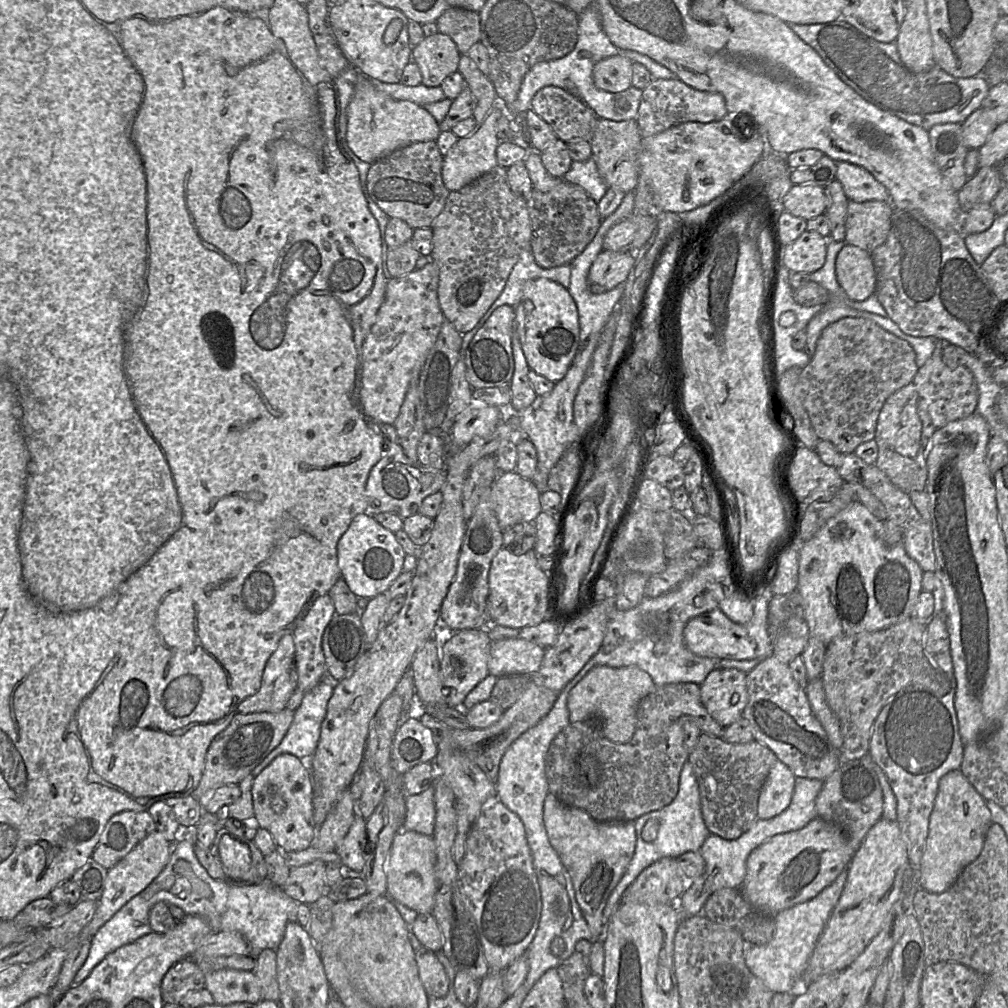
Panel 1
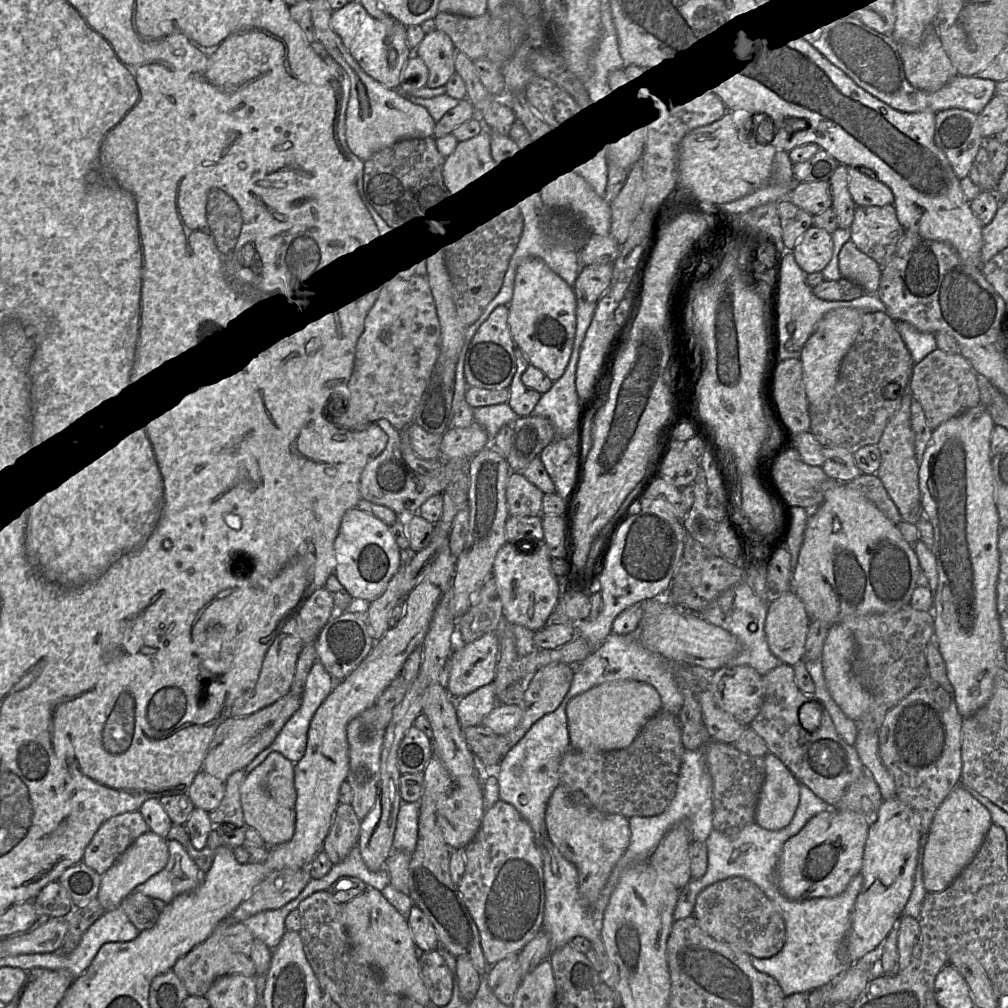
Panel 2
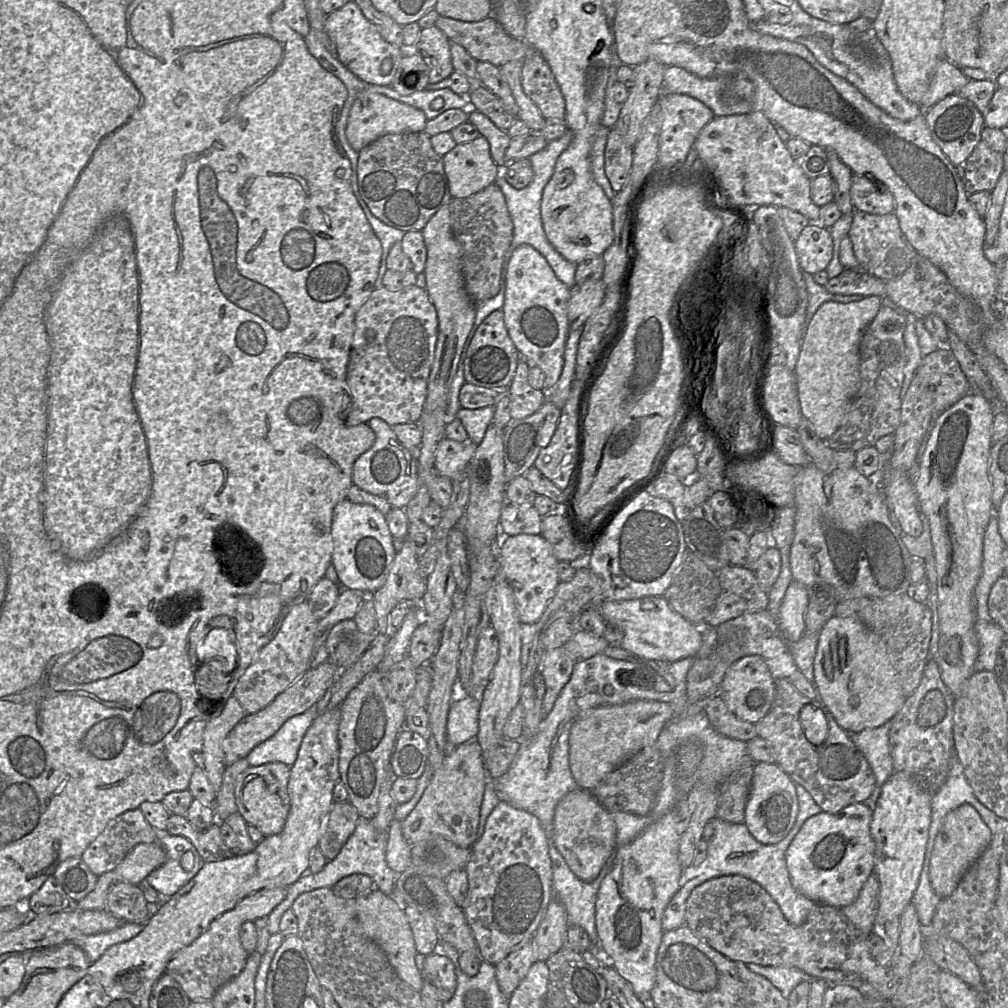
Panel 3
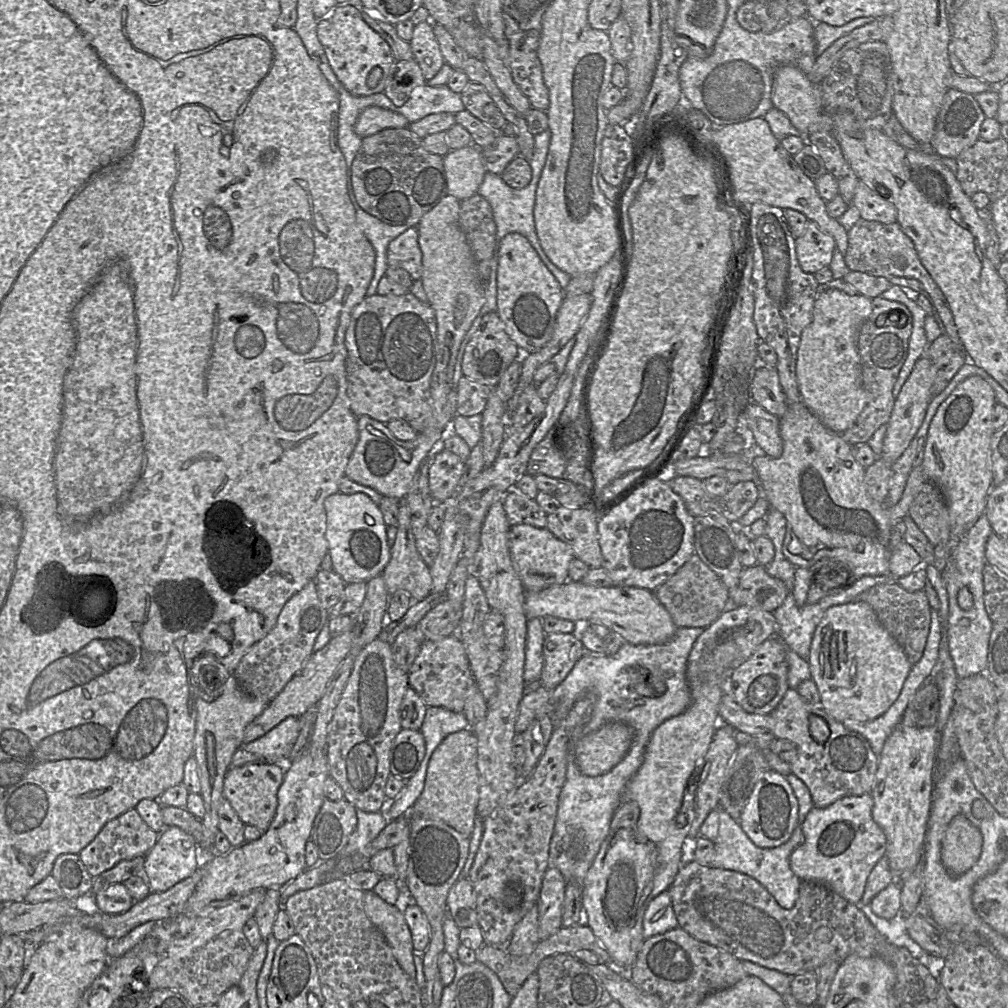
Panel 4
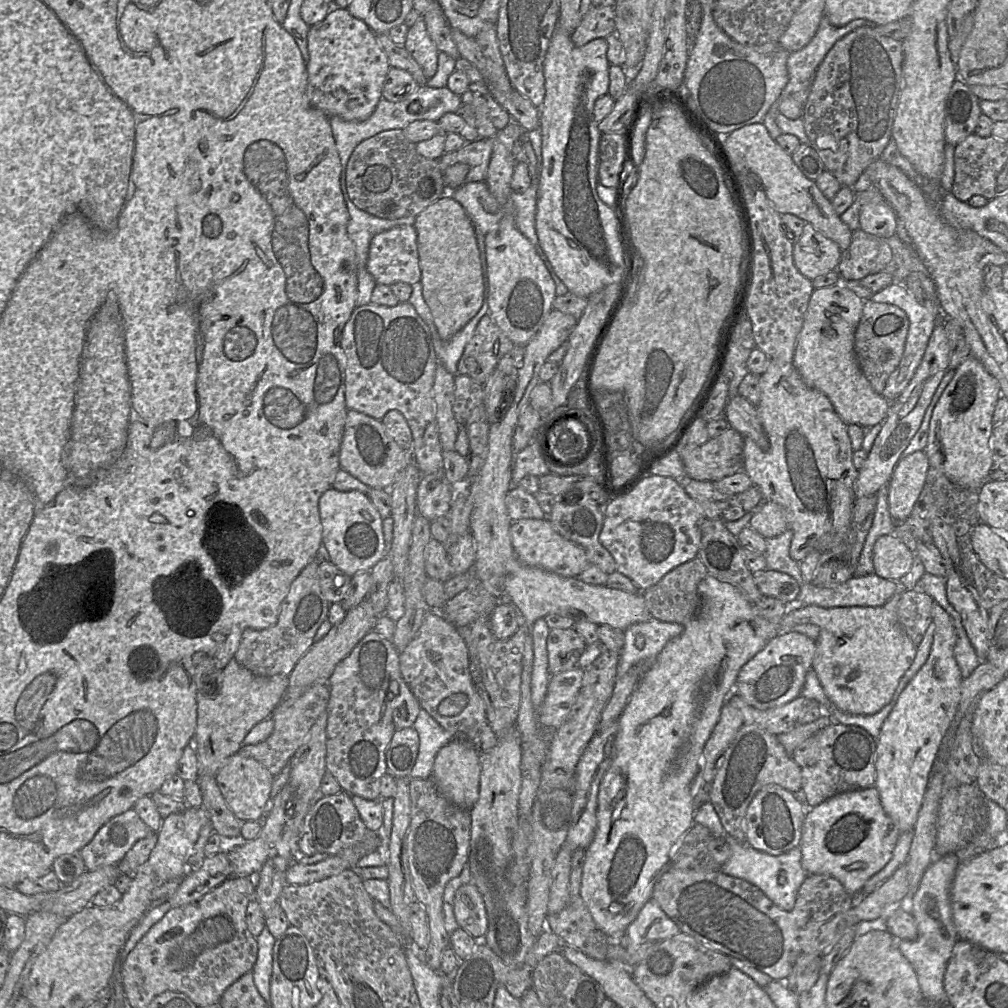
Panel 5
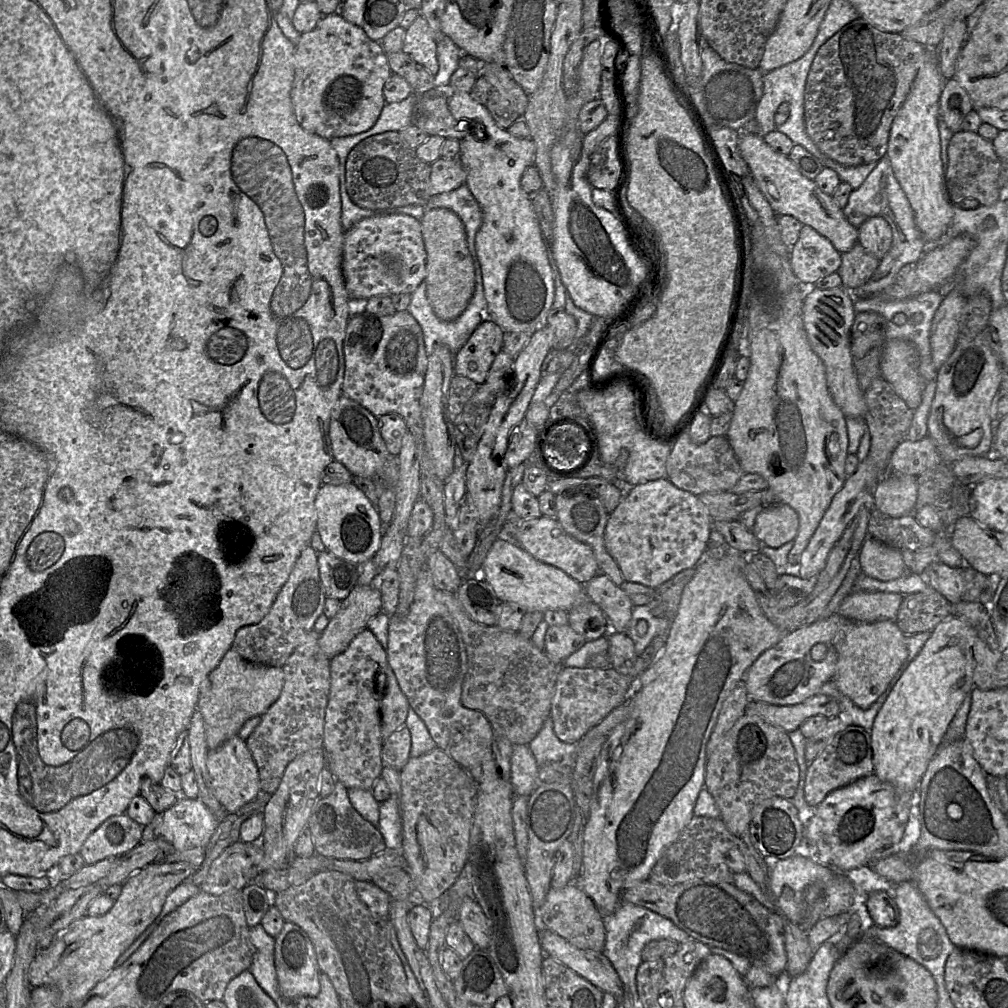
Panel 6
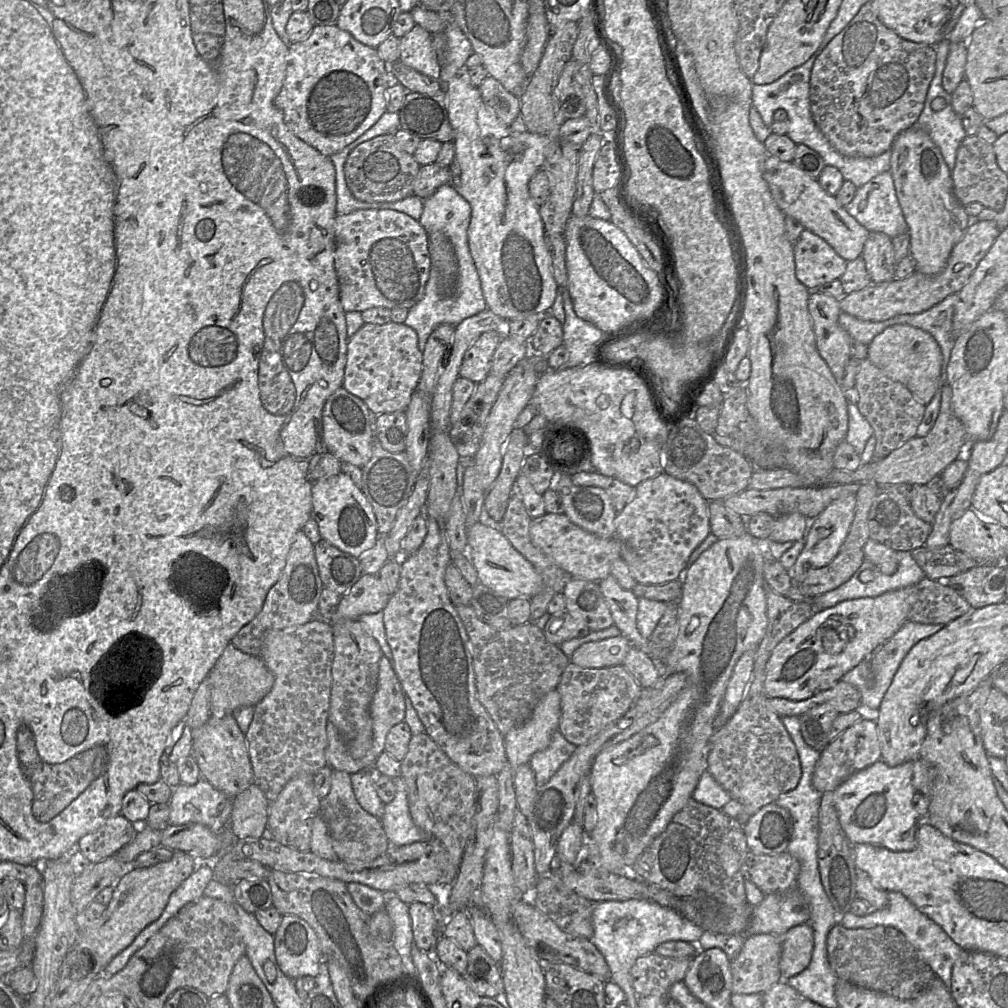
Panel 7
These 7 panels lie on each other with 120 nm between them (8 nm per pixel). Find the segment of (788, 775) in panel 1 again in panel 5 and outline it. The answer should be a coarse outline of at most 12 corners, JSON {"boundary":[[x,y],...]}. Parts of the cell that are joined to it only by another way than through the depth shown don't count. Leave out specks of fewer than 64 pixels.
{"boundary":[[764,786],[749,804],[746,842],[773,856],[800,846],[794,793]]}

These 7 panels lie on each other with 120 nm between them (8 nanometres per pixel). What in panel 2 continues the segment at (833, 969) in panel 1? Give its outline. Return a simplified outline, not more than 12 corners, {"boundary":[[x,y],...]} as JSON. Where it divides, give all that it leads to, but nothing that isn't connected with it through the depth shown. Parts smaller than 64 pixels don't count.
{"boundary":[[883,800],[846,936],[852,964],[896,928],[912,892],[917,816]]}

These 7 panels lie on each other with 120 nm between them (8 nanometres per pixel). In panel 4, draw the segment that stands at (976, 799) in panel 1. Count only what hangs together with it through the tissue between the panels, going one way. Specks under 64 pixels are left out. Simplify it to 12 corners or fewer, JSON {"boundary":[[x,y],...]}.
{"boundary":[[956,815],[942,839],[941,861],[951,878],[978,861],[980,830]]}

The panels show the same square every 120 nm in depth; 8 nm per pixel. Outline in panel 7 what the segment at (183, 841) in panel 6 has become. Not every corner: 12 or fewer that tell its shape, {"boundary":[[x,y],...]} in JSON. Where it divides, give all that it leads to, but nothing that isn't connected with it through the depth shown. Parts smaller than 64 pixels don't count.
{"boundary":[[202,777],[172,790],[169,825],[199,823],[218,833],[233,798]]}

